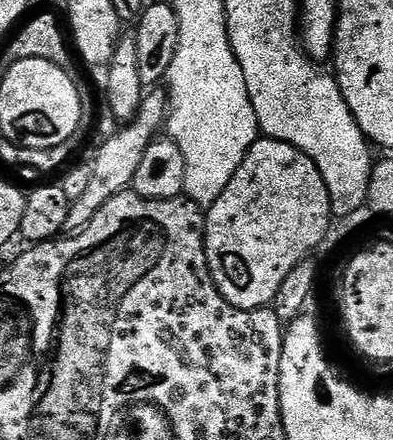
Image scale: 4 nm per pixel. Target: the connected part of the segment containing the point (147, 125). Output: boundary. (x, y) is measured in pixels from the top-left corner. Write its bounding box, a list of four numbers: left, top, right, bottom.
[64,91,167,233]

